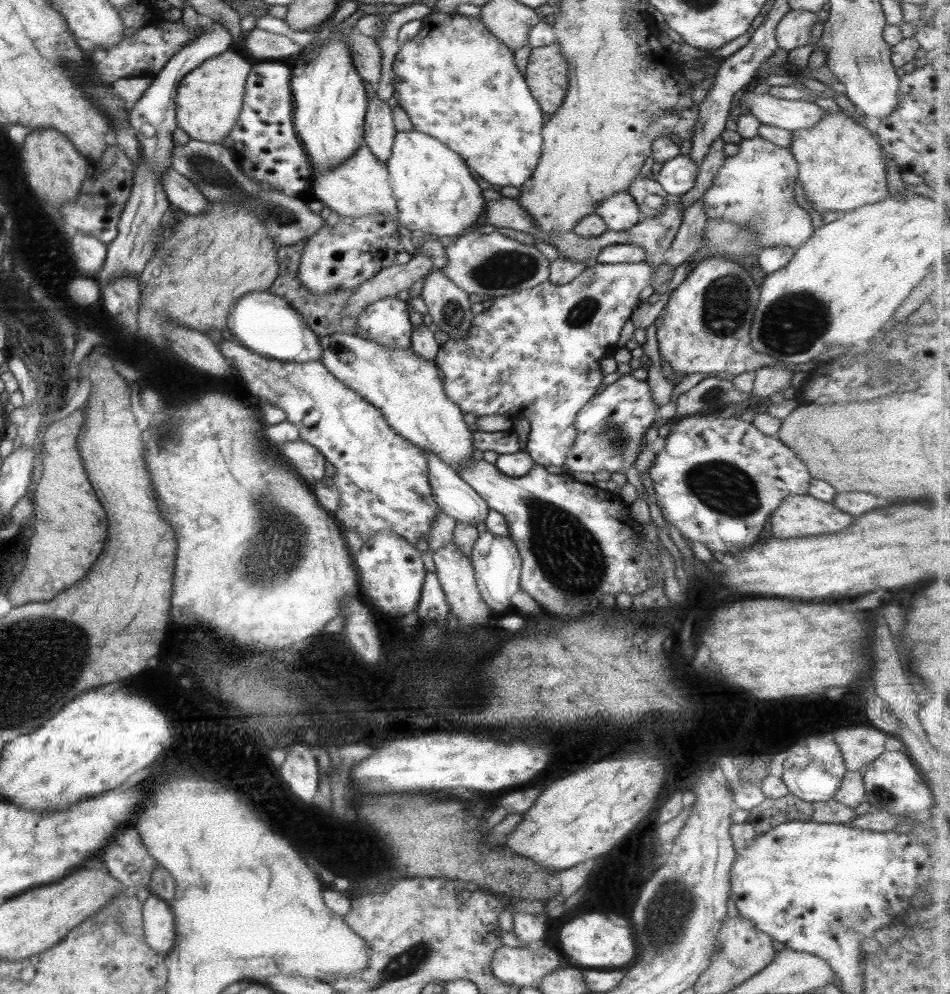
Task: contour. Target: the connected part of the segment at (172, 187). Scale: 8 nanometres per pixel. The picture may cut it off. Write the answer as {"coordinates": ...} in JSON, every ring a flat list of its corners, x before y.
{"coordinates":[[170,166,160,174,160,185,166,194,166,199,181,212,194,215,205,210,208,201,196,189,196,185]]}

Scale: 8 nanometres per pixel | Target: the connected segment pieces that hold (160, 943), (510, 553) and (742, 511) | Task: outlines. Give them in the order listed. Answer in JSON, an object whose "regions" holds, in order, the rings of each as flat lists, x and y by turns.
{"regions":[[[149,895,142,902,142,929,145,942,153,952,167,955,175,942,174,916,167,902]],[[489,531,478,534,473,543,470,558,475,571,476,587,480,597,494,616,502,616,505,610,510,609,509,598,517,592,520,577,521,559,518,550,508,535,494,535]],[[712,413,712,414,693,414,679,418,673,426,669,429,669,434,664,438,664,447,654,456,654,463,648,468,648,473,653,482,653,492,656,496,656,504,660,508,662,518,670,522,683,538,688,538,691,542,700,542,713,552,733,552,737,548,749,546,753,544,763,528,765,518,770,515,771,511,779,506,782,498,789,495,805,495,807,492,807,485,810,481,810,475,807,473,807,467,801,463,792,450,789,450,782,442,779,442,777,437,765,436,761,434,752,424,749,417,739,418,733,414,728,413]]]}

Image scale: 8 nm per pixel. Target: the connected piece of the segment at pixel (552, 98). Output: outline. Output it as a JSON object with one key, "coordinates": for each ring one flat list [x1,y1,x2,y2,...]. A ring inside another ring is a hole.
{"coordinates":[[557,43,532,48,524,68,524,79,541,112,552,115,567,90,567,65]]}

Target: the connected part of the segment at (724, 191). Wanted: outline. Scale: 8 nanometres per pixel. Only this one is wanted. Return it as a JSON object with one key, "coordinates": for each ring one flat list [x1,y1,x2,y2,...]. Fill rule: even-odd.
{"coordinates":[[761,137,741,139,738,153,725,157,710,187,699,202,704,204,707,221,727,221,749,231,756,248,787,245,796,249,812,233,807,212,793,200,793,186,798,178,797,161,788,148,771,144]]}

